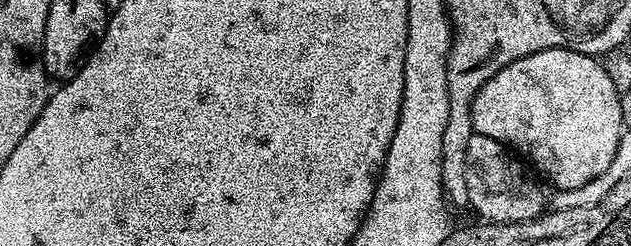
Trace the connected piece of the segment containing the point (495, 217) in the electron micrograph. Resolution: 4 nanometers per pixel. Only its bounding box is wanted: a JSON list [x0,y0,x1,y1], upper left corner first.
[468,133,547,222]

